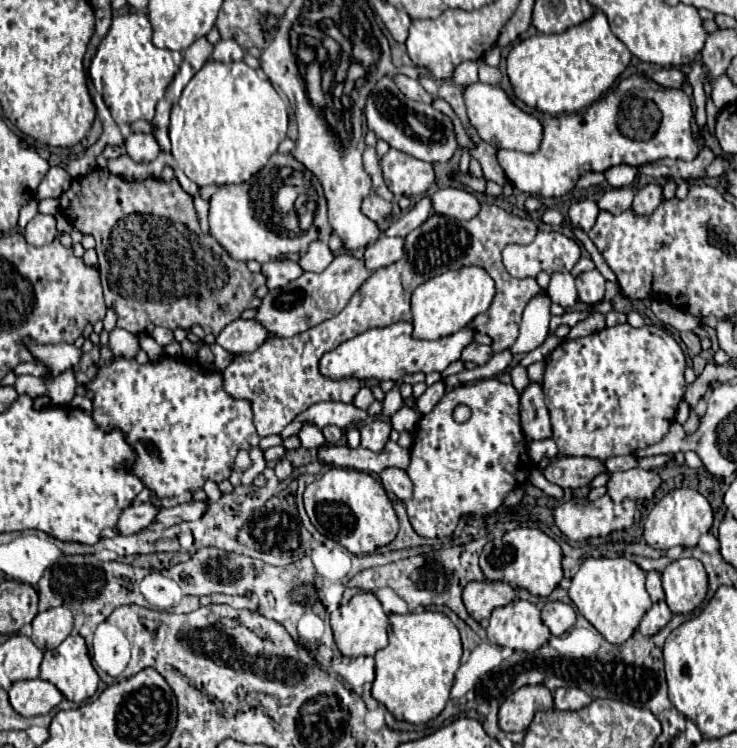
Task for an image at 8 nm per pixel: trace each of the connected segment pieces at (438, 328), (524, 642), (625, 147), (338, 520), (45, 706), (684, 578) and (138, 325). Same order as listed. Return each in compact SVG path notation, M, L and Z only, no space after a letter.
M467 266L461 270L447 270L421 286L417 286L411 294L411 314L413 314L413 338L437 340L441 336L449 336L469 326L471 320L487 312L491 300L495 296L495 284L491 276L477 266Z
M513 600L491 614L487 638L491 644L511 650L535 652L547 644L551 632L539 616L539 608L527 600Z
M633 74L629 78L623 78L601 100L593 102L583 112L547 118L543 122L543 142L537 152L523 154L515 150L499 150L497 160L507 180L513 182L513 186L517 186L521 192L531 196L543 196L543 198L559 198L569 190L573 190L579 176L583 176L585 172L605 172L607 168L617 164L629 164L633 168L639 168L643 164L657 162L661 158L693 160L701 150L701 146L693 140L691 118L693 118L691 100L683 90L663 88L647 76Z
M329 468L321 478L311 482L303 494L305 510L311 524L351 554L371 554L389 544L399 530L393 504L383 486L367 472L351 468Z
M41 678L35 680L19 680L9 688L9 702L21 716L39 716L51 712L63 694Z
M679 558L671 562L663 570L661 580L667 606L673 614L689 614L705 600L707 572L697 558Z
M93 170L83 178L75 178L71 188L59 198L59 202L61 212L73 222L73 226L83 234L95 236L95 240L99 242L97 252L101 250L107 260L103 274L109 274L101 276L105 302L117 314L119 328L125 328L133 334L149 334L153 326L189 330L193 324L199 324L207 334L217 336L229 322L239 318L243 310L259 308L261 300L255 296L255 290L265 284L265 276L261 272L249 272L247 266L227 256L227 252L219 246L217 240L213 240L213 236L205 236L201 232L193 208L193 198L179 186L175 178L171 182L155 178L143 182L127 182L121 176Z

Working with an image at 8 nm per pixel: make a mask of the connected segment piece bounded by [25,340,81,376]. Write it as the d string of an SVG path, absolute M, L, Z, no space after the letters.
M25 340L25 346L33 352L37 362L51 368L51 376L71 370L81 358L81 350L75 348L73 344L65 344L65 342L55 344L55 346L39 346L39 344L33 344L31 340Z

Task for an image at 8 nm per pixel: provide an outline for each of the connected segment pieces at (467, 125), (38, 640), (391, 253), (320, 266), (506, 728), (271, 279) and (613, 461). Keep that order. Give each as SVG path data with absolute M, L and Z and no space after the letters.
M441 82L441 88L439 88L437 96L443 98L443 100L453 108L453 112L459 116L459 120L461 120L463 130L467 132L467 136L469 136L475 144L478 144L481 139L477 136L475 128L471 126L471 122L469 122L469 118L467 118L467 112L465 112L463 88L461 88L461 86L455 86L455 84L451 84L451 82Z
M49 608L33 618L31 640L41 650L55 650L73 630L73 614L69 608Z
M381 236L375 244L369 244L365 248L365 254L363 254L365 266L373 272L377 268L383 268L383 266L397 262L403 256L403 242L405 242L403 238Z
M317 240L309 246L307 254L299 260L299 264L307 272L323 272L331 260L333 260L333 254L329 252L327 244L323 240Z
M523 686L515 690L499 708L499 728L503 732L525 731L539 710L553 706L553 694L543 686Z
M273 260L273 262L267 262L261 270L263 274L267 276L267 288L273 290L273 288L281 288L289 282L293 282L295 278L299 278L303 274L303 270L295 270L299 268L293 260Z
M615 456L605 460L605 466L609 472L619 472L619 470L629 470L639 466L639 460L635 456Z

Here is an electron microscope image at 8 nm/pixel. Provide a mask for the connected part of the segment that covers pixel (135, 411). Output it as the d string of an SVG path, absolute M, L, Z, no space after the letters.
M163 356L157 362L137 364L137 360L115 358L107 368L99 368L97 376L87 382L93 390L93 412L95 424L105 430L121 430L127 444L135 452L135 462L131 472L151 490L151 502L167 509L177 504L193 501L193 492L203 488L205 480L223 482L233 470L233 460L239 450L249 450L259 446L259 436L253 426L253 410L249 400L237 400L223 390L221 372L199 372L187 362Z

